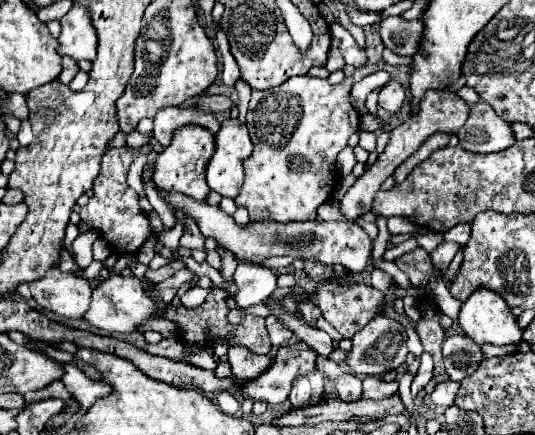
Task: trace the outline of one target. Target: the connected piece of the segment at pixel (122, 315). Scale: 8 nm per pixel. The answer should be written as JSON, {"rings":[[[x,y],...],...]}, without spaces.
{"rings":[[[110,276],[106,282],[102,282],[100,286],[94,288],[92,304],[90,304],[90,310],[86,312],[84,318],[92,326],[96,326],[100,330],[128,334],[128,332],[136,332],[150,318],[164,320],[164,312],[166,312],[166,304],[154,302],[152,298],[148,298],[144,294],[144,290],[142,290],[138,278],[134,278],[134,276],[130,276],[130,278],[126,278],[126,276]]]}

